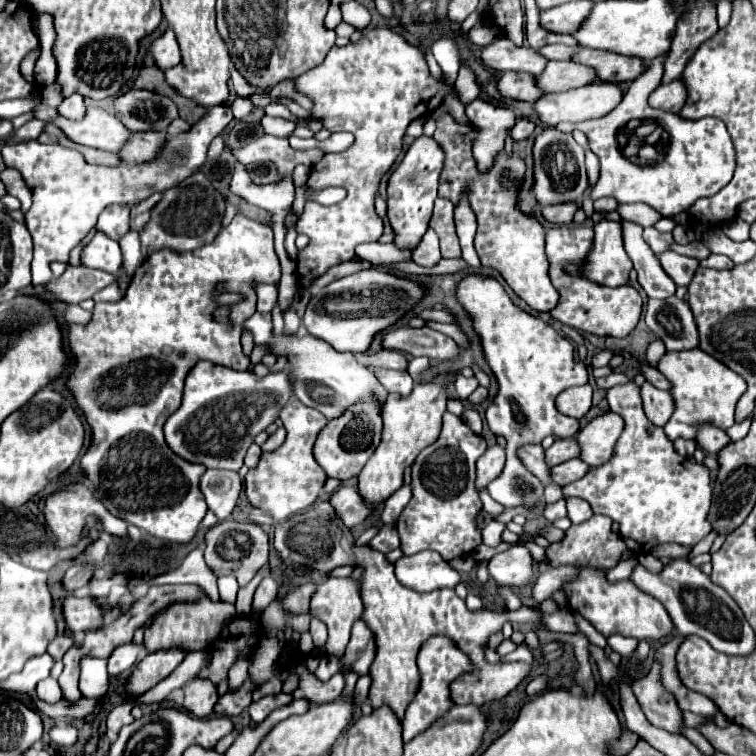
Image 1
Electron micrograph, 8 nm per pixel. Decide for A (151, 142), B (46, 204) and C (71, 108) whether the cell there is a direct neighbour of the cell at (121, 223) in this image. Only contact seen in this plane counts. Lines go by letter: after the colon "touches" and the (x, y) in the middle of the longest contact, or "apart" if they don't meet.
A: apart
B: touches (111, 205)
C: apart

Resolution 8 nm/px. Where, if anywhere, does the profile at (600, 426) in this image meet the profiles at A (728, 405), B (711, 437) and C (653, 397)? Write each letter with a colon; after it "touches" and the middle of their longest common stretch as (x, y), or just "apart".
A: apart
B: apart
C: apart

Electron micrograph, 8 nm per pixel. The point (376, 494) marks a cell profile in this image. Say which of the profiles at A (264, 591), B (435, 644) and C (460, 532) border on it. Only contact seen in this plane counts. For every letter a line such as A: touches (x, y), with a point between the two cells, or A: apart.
A: apart
B: apart
C: touches (431, 442)

